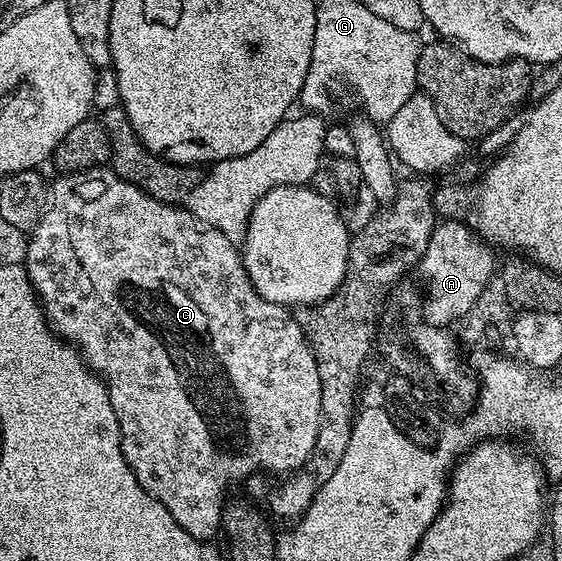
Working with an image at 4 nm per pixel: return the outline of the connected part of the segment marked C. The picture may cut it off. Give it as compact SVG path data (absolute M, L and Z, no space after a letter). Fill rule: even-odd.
M95 168L84 172L76 172L75 174L62 174L58 176L55 182L52 182L52 193L48 198L46 212L42 215L38 222L38 227L33 230L29 238L30 243L26 246L26 259L24 259L26 274L30 277L34 292L42 303L42 312L46 315L46 321L50 323L50 329L59 338L69 342L71 346L75 346L78 353L86 359L87 366L97 372L102 381L106 383L106 391L112 400L112 412L116 412L116 420L120 424L122 451L124 452L124 460L128 460L128 468L132 468L132 472L136 476L136 480L144 488L144 492L151 494L157 502L164 504L164 508L168 508L168 512L172 512L172 520L176 520L176 524L180 524L180 528L184 528L184 532L188 532L193 538L213 539L210 537L214 533L217 535L222 525L222 507L228 501L226 485L229 482L242 482L245 478L252 477L257 470L274 470L278 466L278 462L290 462L291 471L296 472L308 460L308 456L312 456L312 448L316 448L316 436L320 432L320 412L322 411L322 389L320 388L320 372L316 364L316 356L312 352L310 341L307 340L300 328L297 317L287 307L272 304L272 300L266 300L264 296L260 296L254 290L252 280L246 271L246 265L242 262L239 247L227 236L224 236L224 233L217 231L214 227L206 226L192 211L183 208L181 205L161 202L152 196L148 196L148 192L136 188L136 184L128 184L128 180L116 176L113 170Z

